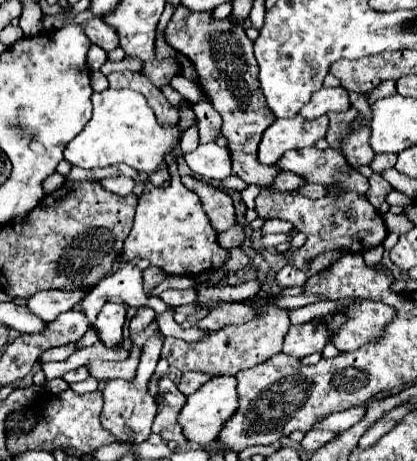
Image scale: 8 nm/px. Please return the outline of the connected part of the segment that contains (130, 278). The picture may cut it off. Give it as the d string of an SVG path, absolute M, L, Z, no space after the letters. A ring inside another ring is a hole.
M135 263L123 265L119 271L105 277L103 281L99 281L99 285L95 285L95 289L89 291L89 295L81 303L89 323L95 321L99 309L111 297L123 299L129 307L149 306L156 312L156 317L167 310L167 305L159 297L145 297L143 277L141 271L135 267Z

